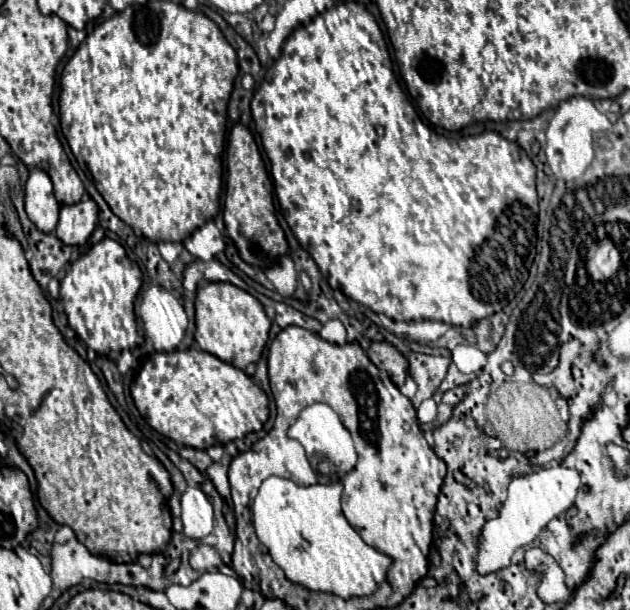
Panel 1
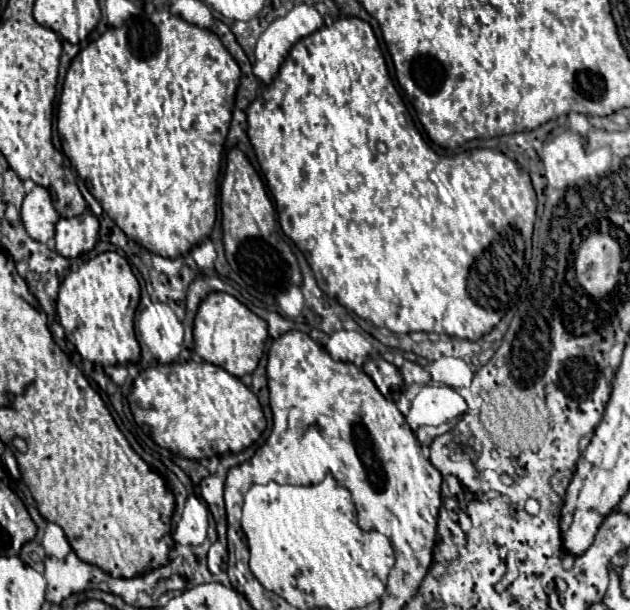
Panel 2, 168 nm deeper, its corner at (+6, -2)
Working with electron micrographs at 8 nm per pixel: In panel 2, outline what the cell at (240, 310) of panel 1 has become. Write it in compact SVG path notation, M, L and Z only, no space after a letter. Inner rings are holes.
M211 293L199 307L195 317L195 353L217 367L223 367L233 377L253 373L265 351L267 323L251 313L243 303L227 293Z

